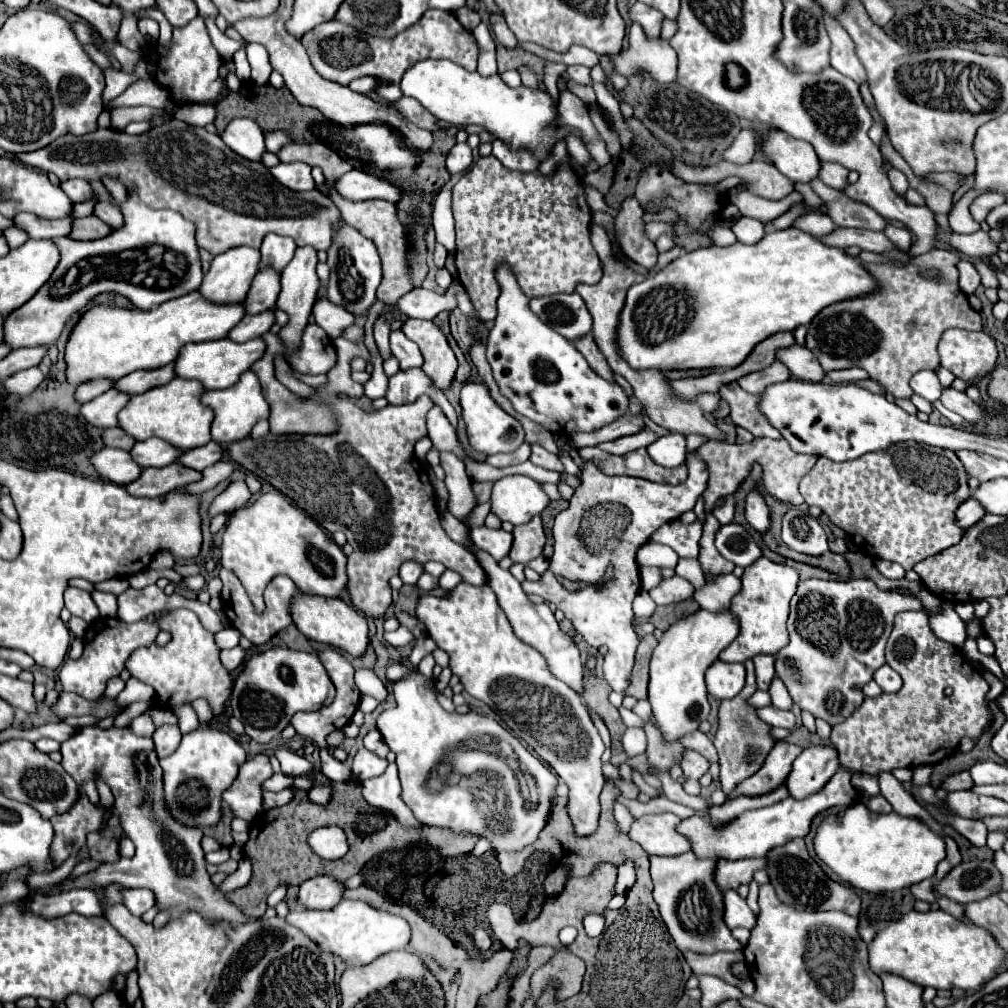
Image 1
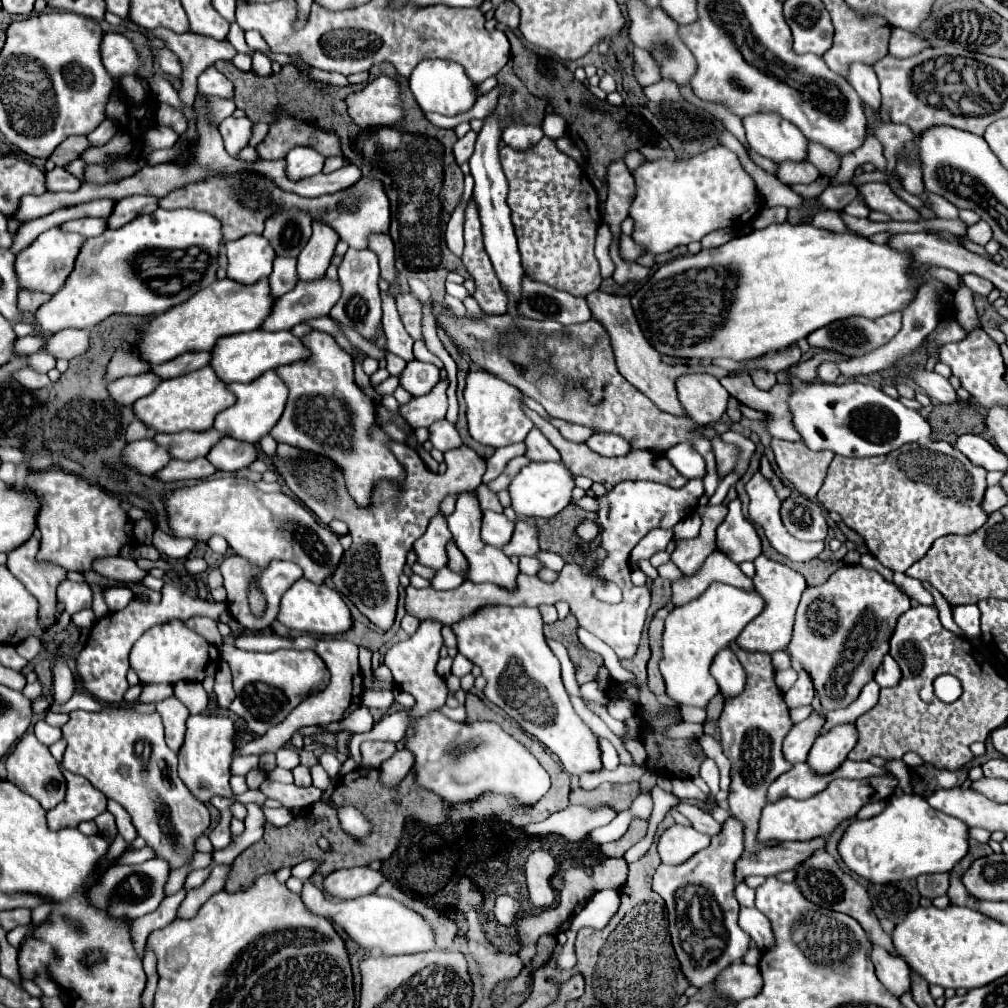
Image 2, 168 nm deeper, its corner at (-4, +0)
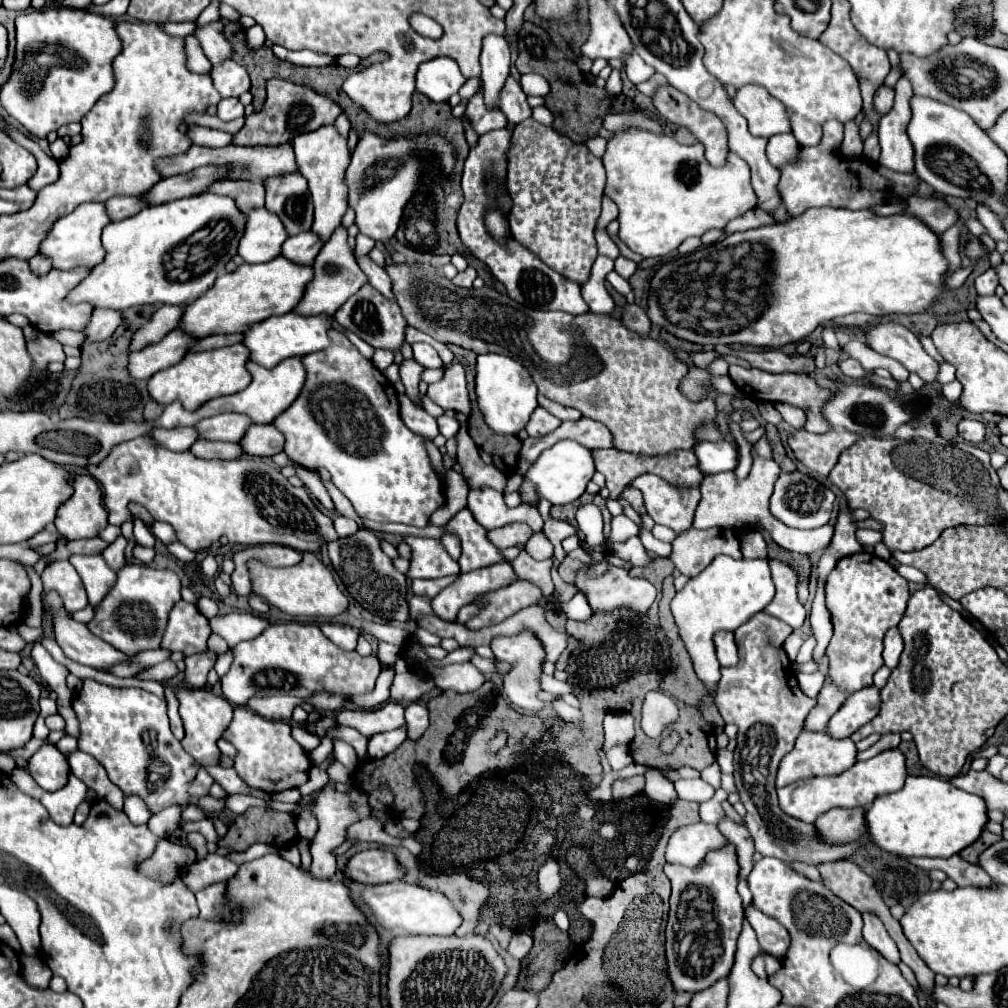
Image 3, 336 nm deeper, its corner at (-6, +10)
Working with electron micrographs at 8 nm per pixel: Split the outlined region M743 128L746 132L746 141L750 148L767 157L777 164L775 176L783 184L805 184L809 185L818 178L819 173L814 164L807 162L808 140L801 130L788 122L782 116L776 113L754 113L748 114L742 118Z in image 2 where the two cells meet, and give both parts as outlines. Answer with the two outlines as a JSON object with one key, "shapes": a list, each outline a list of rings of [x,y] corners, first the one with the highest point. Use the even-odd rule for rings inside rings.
{"shapes":[[[[754,113],[742,118],[750,148],[775,163],[805,161],[808,140],[801,130],[776,113]]],[[[784,161],[777,164],[775,176],[783,184],[805,184],[809,185],[818,178],[819,173],[814,167],[805,161]]]]}

